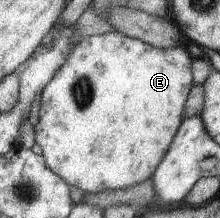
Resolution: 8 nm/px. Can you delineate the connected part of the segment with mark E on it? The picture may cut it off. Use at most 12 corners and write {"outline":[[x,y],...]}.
{"outline":[[84,37],[41,94],[35,142],[85,193],[151,178],[192,58]]}

